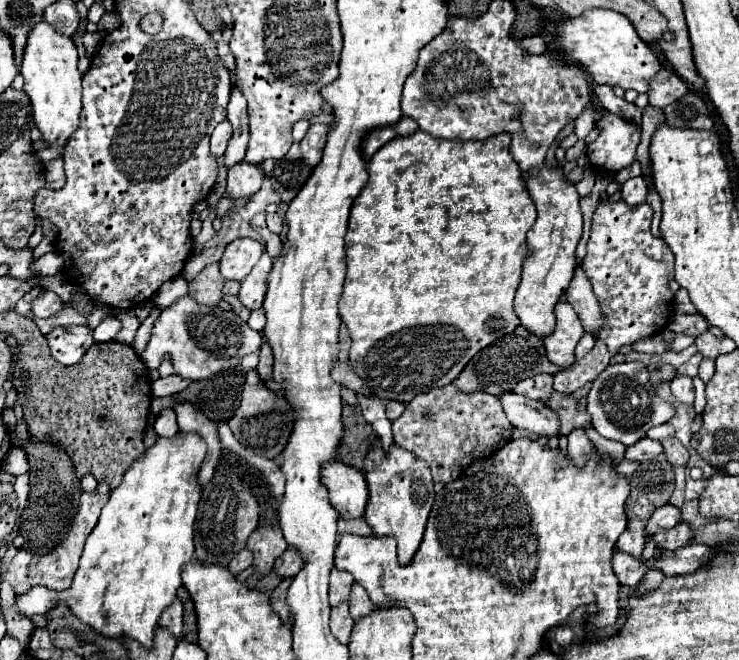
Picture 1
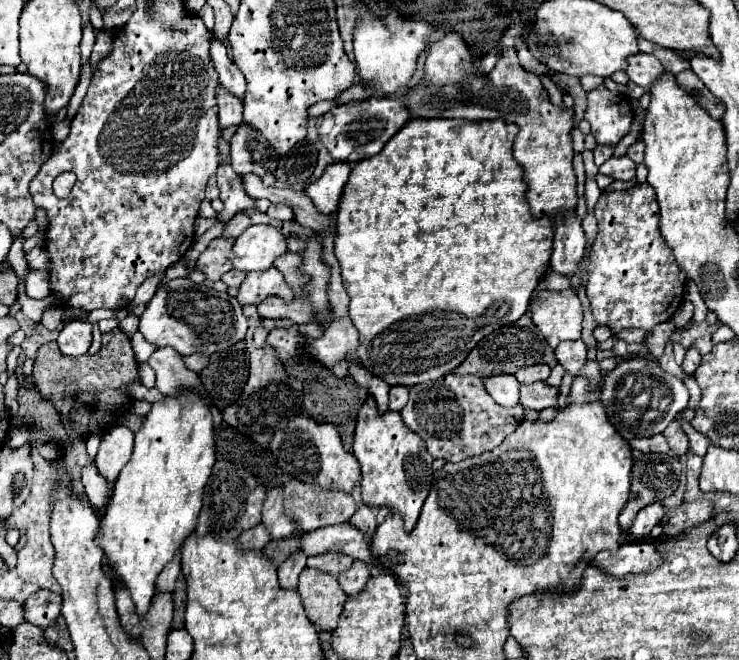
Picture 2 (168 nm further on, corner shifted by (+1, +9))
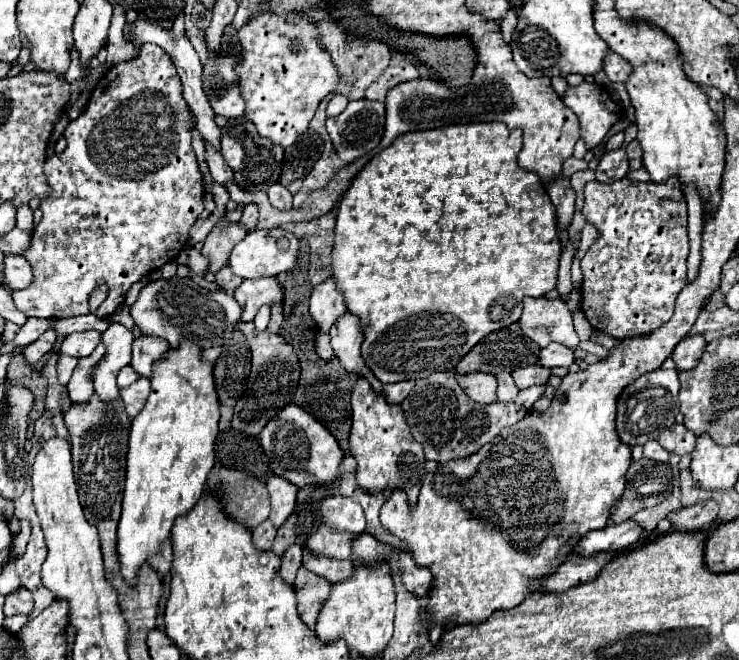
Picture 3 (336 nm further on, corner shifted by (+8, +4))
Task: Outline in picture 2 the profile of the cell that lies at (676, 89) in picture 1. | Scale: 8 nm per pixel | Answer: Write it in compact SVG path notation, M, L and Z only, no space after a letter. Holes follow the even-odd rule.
M640 52L640 54L628 58L626 74L634 84L638 84L646 90L646 94L640 98L640 106L646 108L650 102L650 88L664 74L664 66L660 64L660 60L656 56Z

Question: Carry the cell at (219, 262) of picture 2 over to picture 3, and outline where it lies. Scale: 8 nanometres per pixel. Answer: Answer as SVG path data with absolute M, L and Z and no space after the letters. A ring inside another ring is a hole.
M221 217L215 227L211 229L211 233L205 239L205 245L201 249L201 253L205 257L211 259L211 273L219 271L223 265L227 265L227 257L229 251L235 247L235 243L239 243L243 237L247 235L247 229L243 227L241 221L231 223L227 217Z

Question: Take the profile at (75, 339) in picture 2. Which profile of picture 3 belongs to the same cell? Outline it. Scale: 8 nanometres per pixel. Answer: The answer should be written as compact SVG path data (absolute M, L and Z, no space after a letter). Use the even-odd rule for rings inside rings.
M99 331L71 333L71 335L65 337L65 341L61 345L61 353L73 355L73 357L89 357L99 343L101 343L101 333Z

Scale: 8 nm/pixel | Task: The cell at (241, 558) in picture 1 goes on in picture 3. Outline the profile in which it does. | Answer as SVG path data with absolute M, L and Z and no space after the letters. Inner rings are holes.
M267 519L265 523L261 523L253 529L253 543L259 549L271 549L275 535L277 535L277 527L273 527L273 523L269 523L269 519Z

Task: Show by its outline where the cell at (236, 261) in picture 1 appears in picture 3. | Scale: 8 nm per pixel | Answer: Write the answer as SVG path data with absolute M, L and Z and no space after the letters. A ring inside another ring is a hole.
M277 227L277 229L247 233L245 239L233 247L229 255L229 267L241 279L277 277L279 273L291 271L297 265L297 257L299 257L299 239L293 233Z

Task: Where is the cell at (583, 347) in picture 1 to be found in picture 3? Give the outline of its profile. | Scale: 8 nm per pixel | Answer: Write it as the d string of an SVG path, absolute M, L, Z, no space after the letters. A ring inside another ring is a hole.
M551 343L551 345L547 345L545 349L539 351L537 365L553 369L553 367L569 367L573 361L575 361L575 357L573 357L571 349L563 347L559 343Z

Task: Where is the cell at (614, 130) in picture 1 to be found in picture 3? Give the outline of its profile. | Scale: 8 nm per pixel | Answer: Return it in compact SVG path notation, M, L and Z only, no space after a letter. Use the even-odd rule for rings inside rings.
M585 81L577 87L567 87L561 99L579 117L581 139L587 149L597 147L607 137L613 123L621 119L621 107L603 85Z

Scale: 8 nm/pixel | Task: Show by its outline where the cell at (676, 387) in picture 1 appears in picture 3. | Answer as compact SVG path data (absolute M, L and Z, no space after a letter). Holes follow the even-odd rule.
M687 335L683 341L679 341L679 345L675 347L675 351L671 355L677 369L679 371L693 369L699 363L705 345L707 345L707 341L703 339L703 335Z

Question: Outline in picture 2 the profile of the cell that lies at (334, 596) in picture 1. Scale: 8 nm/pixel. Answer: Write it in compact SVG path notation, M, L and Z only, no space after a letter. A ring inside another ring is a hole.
M326 552L326 554L318 554L318 556L310 556L306 566L308 568L316 568L320 572L332 574L332 576L340 576L344 570L348 570L352 566L352 558L340 554L340 552Z

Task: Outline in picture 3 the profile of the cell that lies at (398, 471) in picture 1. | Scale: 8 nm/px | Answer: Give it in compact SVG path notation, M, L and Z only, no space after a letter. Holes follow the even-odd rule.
M357 379L351 395L353 407L353 427L351 427L351 455L357 459L357 483L361 489L373 491L393 491L405 489L409 503L417 503L419 487L425 477L425 455L421 445L413 439L409 425L405 423L399 405L389 405L385 395L377 395L369 387L367 379Z

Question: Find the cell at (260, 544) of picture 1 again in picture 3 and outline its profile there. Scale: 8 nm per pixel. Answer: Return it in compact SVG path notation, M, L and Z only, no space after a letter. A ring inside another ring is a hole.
M269 477L267 489L271 495L271 515L269 519L275 523L275 527L281 527L283 521L293 513L297 487L281 477Z

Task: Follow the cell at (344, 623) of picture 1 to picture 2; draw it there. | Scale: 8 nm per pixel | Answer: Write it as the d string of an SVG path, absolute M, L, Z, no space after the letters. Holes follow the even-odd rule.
M304 568L298 592L308 618L318 626L318 630L336 630L344 602L348 600L338 580L330 574Z

